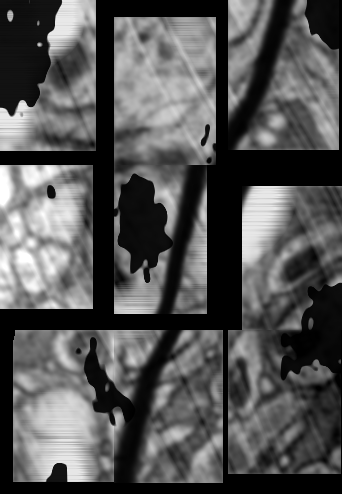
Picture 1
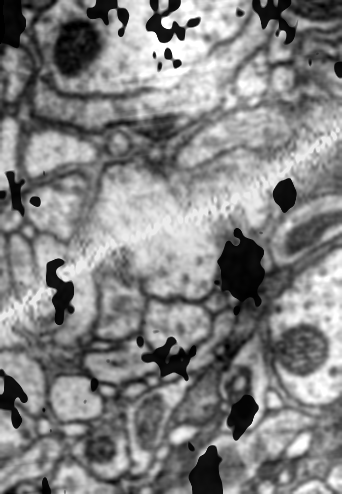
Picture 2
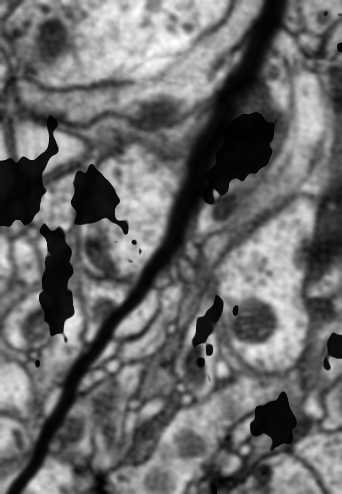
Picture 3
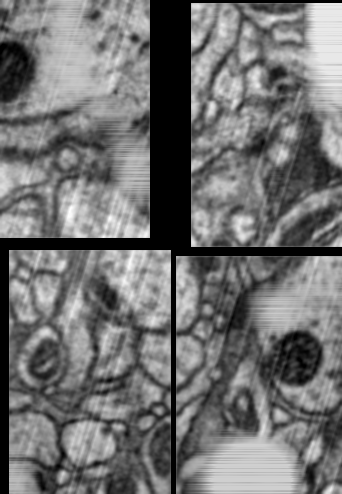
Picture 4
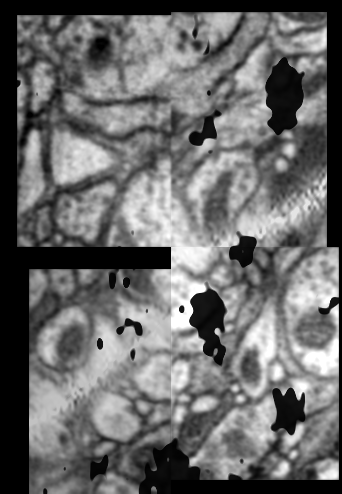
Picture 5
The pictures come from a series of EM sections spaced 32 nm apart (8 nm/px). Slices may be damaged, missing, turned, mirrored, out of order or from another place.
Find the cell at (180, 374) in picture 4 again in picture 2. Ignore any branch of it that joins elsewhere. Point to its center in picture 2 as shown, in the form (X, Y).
(172, 329)

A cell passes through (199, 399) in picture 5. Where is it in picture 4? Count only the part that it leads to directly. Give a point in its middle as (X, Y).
(190, 467)

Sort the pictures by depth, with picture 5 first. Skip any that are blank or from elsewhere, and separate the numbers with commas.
5, 3, 1, 2, 4

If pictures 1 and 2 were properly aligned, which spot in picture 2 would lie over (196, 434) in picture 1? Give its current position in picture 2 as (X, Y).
(205, 432)

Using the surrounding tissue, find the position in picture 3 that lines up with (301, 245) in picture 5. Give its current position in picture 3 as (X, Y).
(236, 208)

